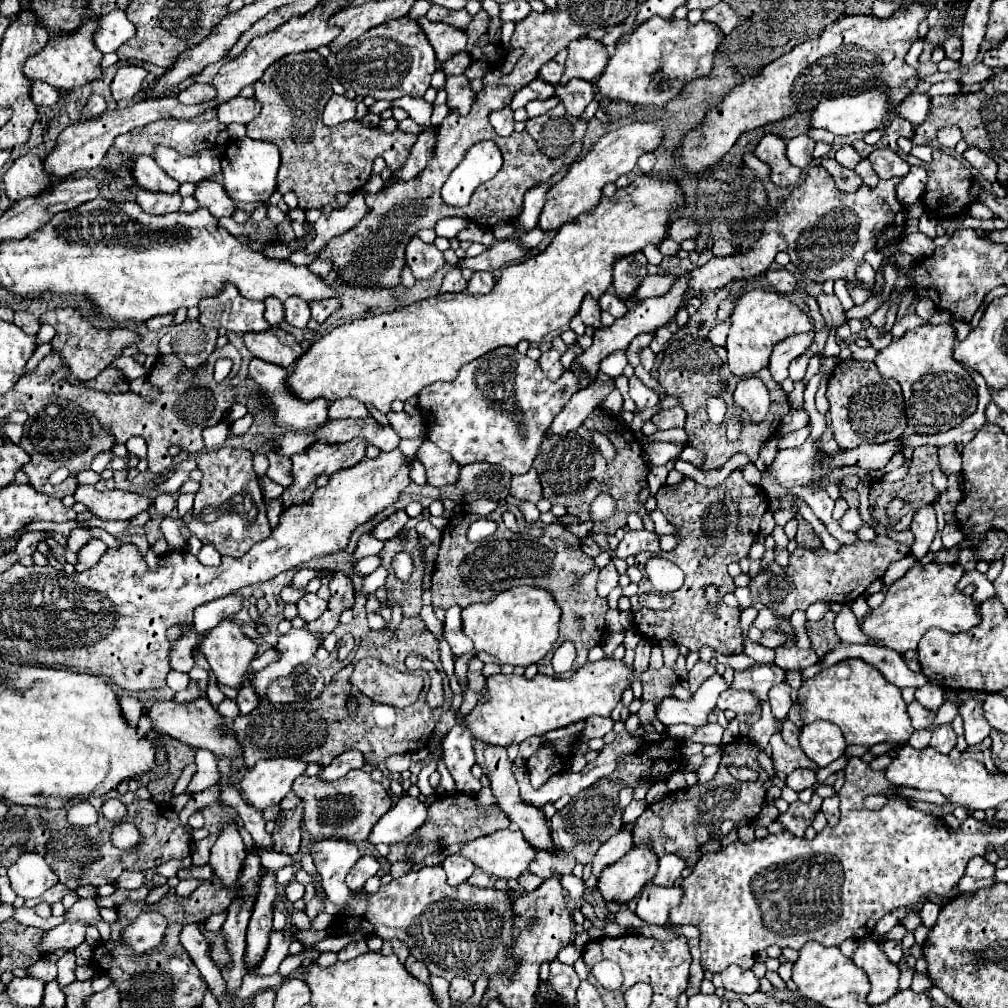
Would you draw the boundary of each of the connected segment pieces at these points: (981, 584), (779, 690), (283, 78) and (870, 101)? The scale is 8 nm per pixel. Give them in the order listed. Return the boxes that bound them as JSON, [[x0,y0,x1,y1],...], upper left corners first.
[[956,570,996,603],[769,682,791,720],[247,50,417,210],[811,92,891,136]]

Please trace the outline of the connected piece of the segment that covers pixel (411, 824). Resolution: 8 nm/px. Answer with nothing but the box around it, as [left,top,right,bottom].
[367,796,427,844]

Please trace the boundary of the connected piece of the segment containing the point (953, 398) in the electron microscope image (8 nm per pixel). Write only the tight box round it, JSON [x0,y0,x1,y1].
[875,324,977,434]

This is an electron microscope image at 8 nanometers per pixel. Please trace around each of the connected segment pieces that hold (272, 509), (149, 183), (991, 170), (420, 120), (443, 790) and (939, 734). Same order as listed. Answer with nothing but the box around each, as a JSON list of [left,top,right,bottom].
[[266,498,283,528],[131,156,179,192],[963,146,997,182],[392,96,432,130],[436,760,455,796],[929,724,957,754]]

